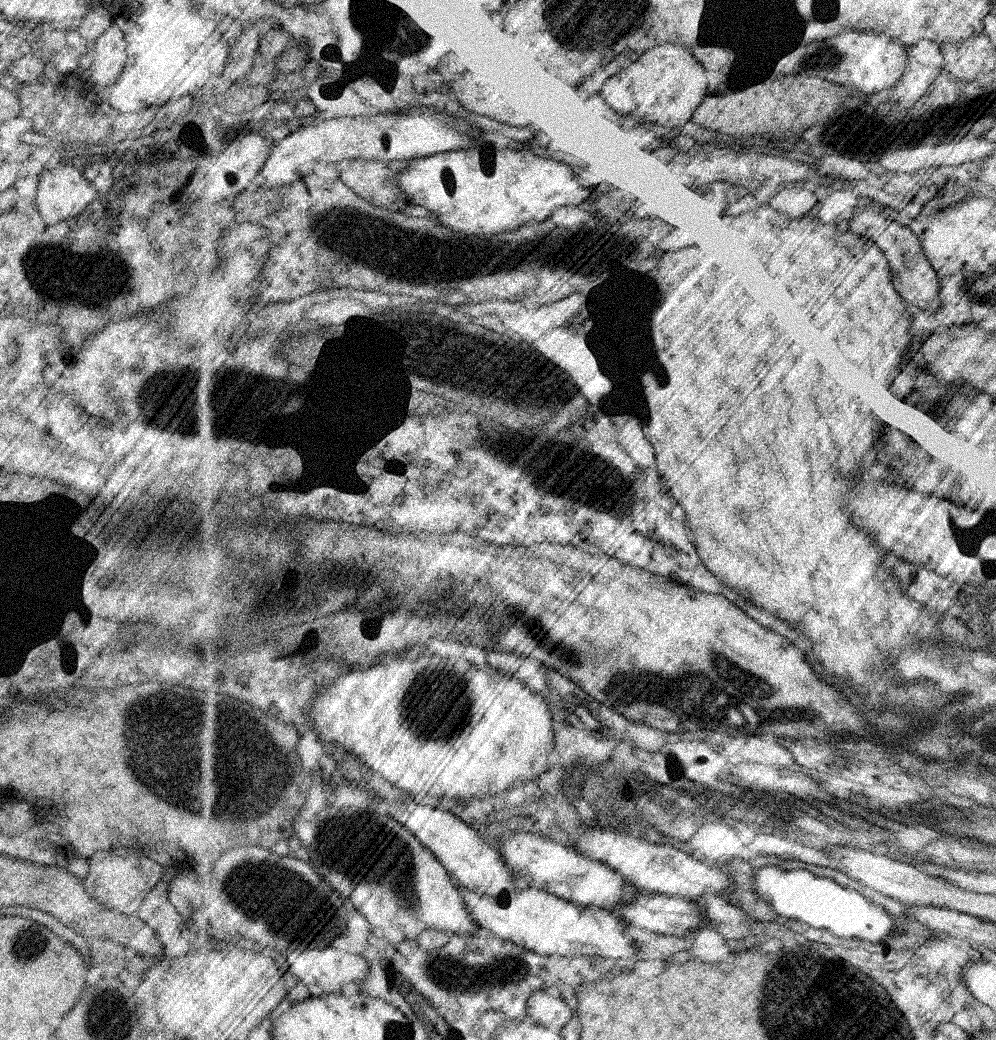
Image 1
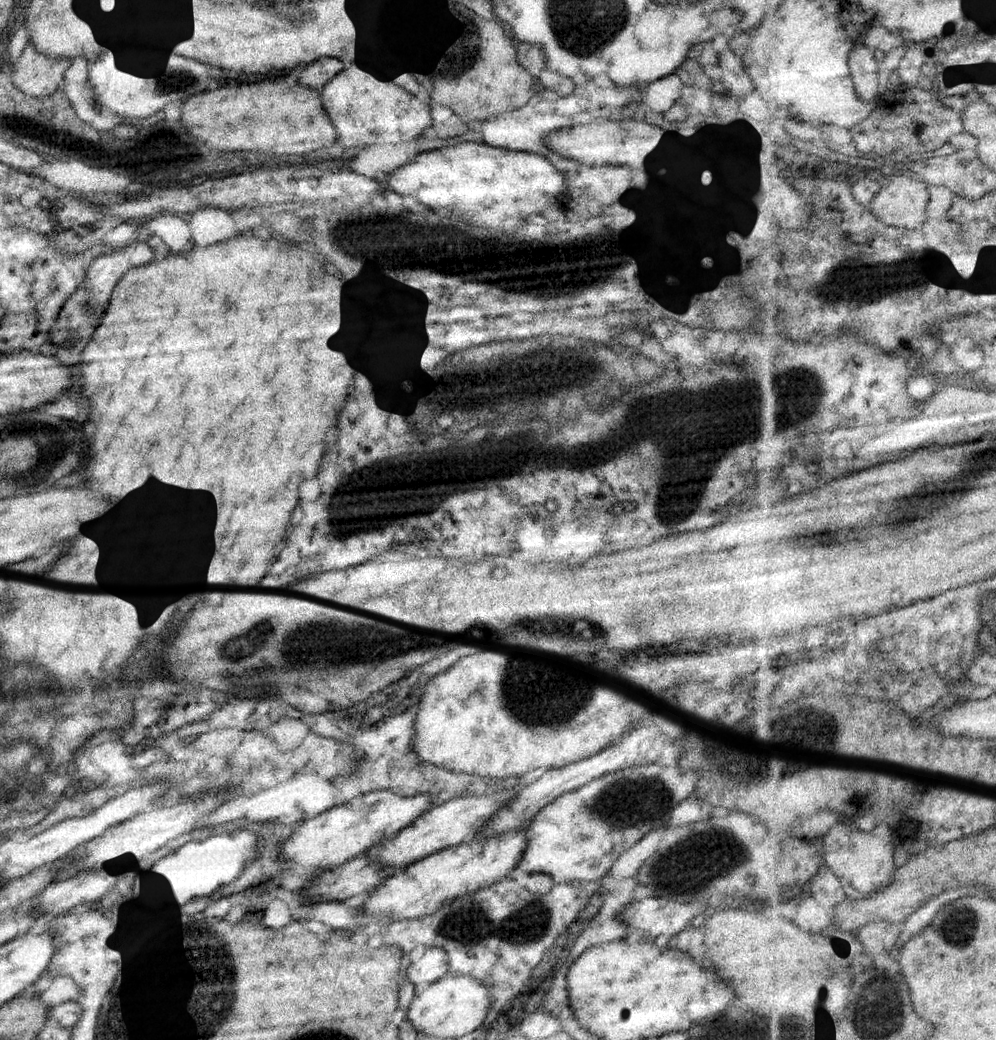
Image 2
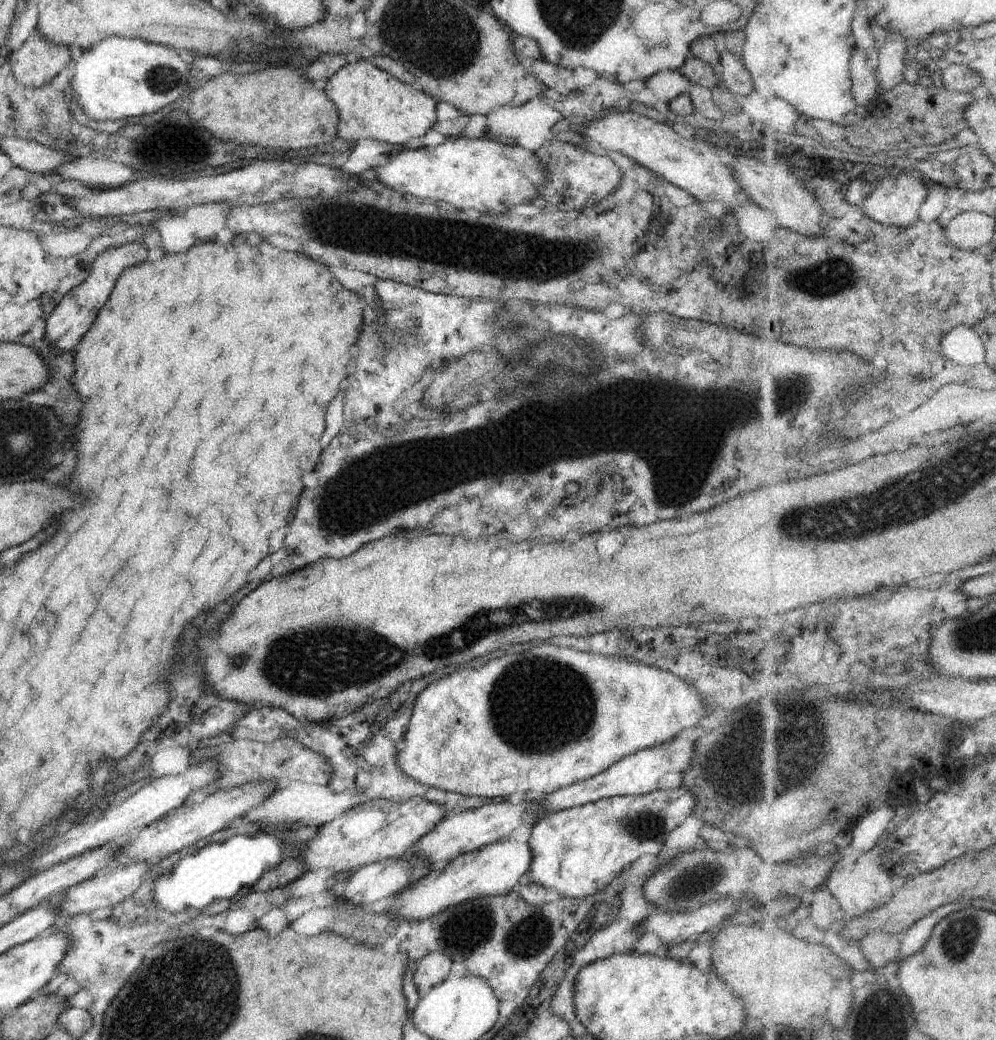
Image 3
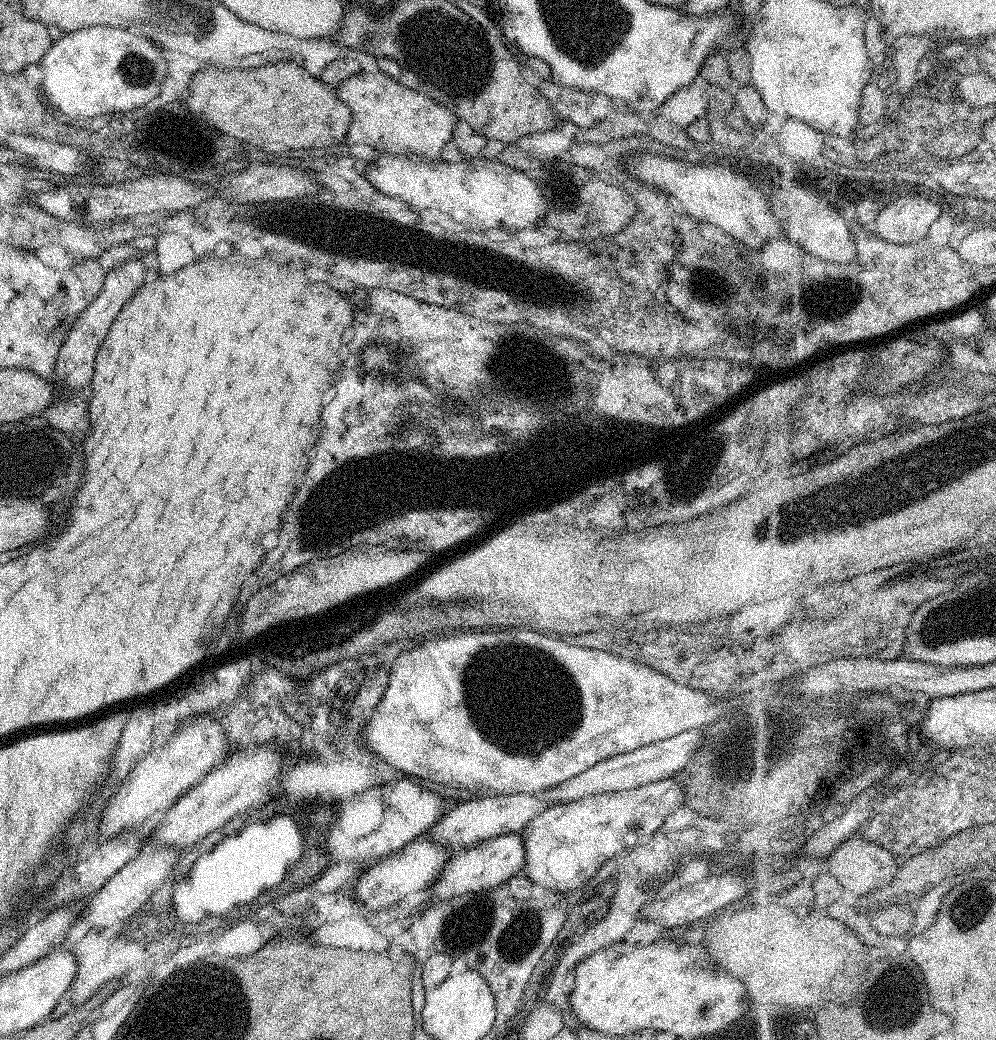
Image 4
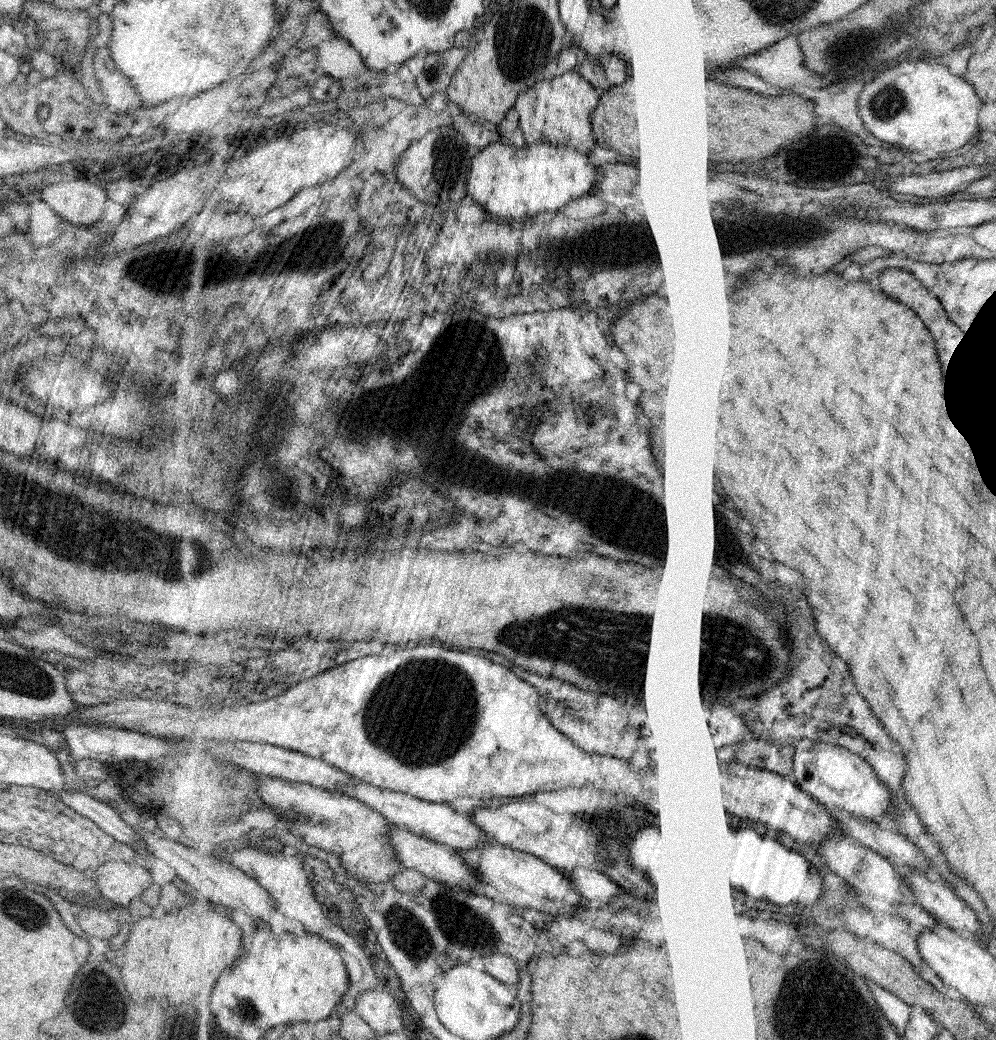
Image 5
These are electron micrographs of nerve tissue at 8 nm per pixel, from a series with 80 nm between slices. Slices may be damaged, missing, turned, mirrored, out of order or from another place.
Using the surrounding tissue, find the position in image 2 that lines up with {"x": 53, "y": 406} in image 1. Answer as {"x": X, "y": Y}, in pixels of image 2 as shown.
{"x": 917, "y": 389}

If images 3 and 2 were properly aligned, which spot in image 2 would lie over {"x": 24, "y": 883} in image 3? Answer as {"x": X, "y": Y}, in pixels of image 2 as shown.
{"x": 26, "y": 872}

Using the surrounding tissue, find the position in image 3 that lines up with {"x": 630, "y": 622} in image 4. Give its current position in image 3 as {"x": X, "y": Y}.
{"x": 639, "y": 619}

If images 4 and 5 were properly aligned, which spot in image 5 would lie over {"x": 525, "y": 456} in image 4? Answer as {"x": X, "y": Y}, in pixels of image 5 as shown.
{"x": 459, "y": 442}

